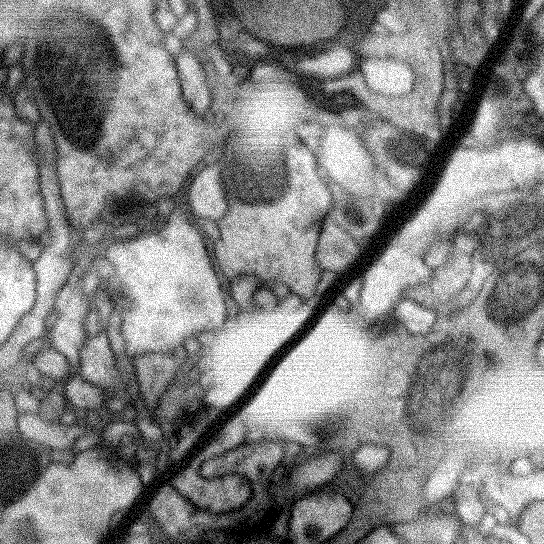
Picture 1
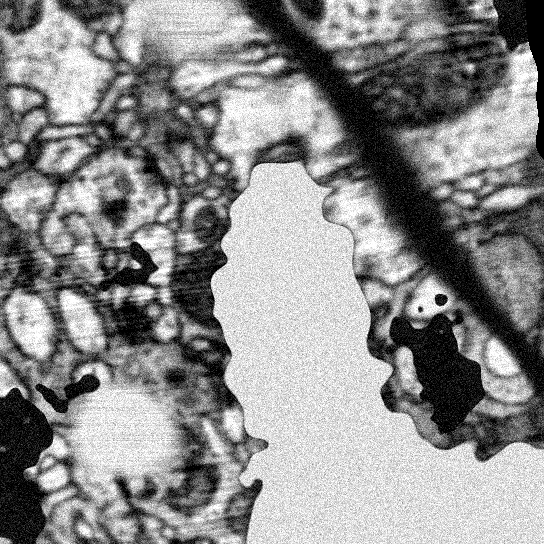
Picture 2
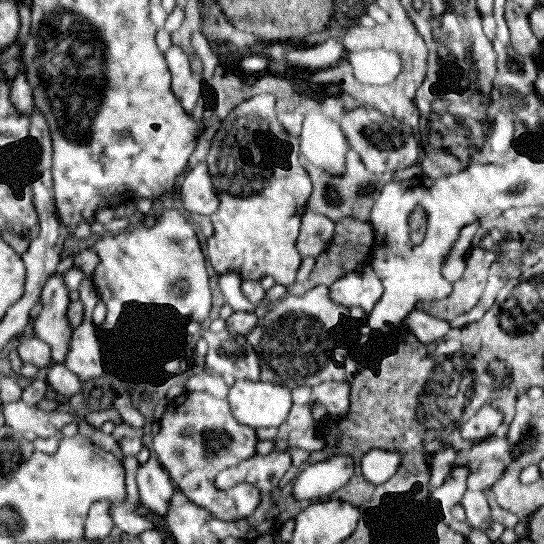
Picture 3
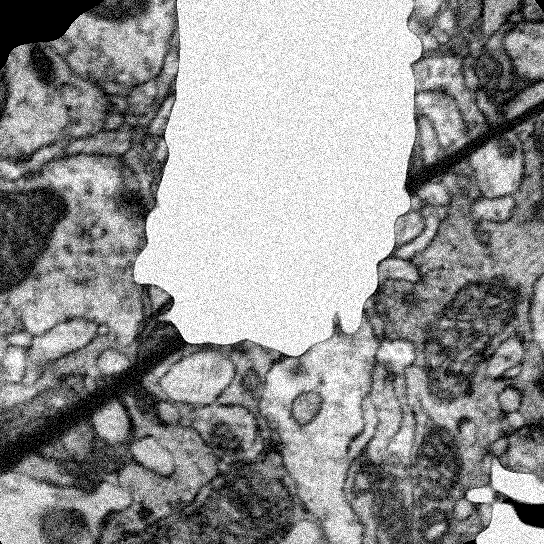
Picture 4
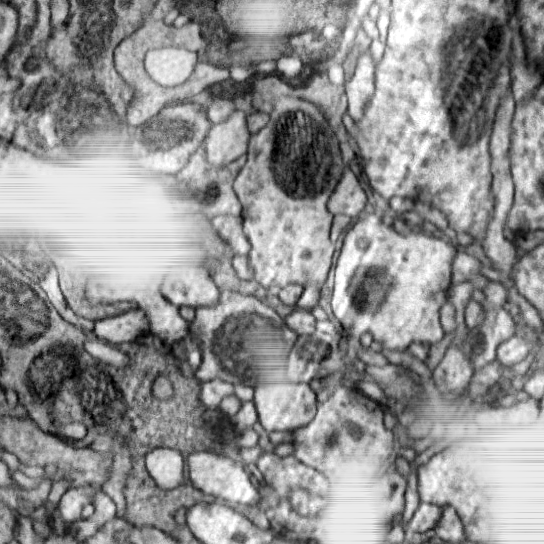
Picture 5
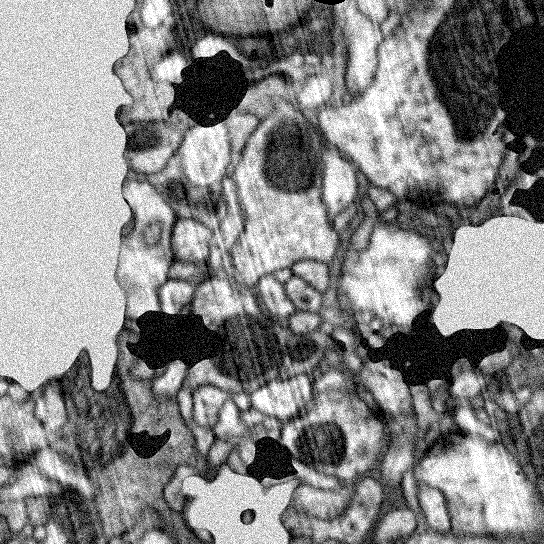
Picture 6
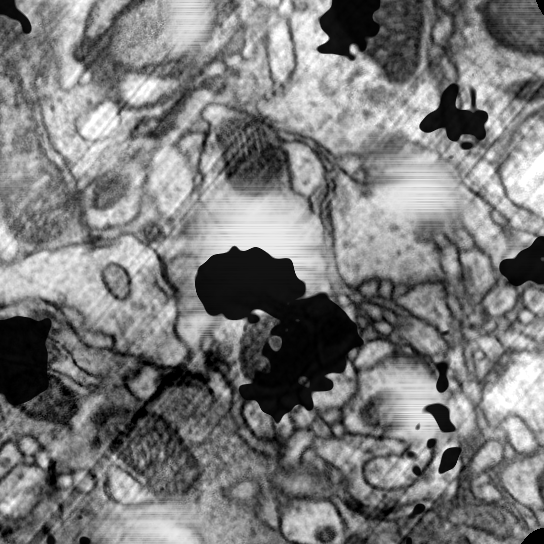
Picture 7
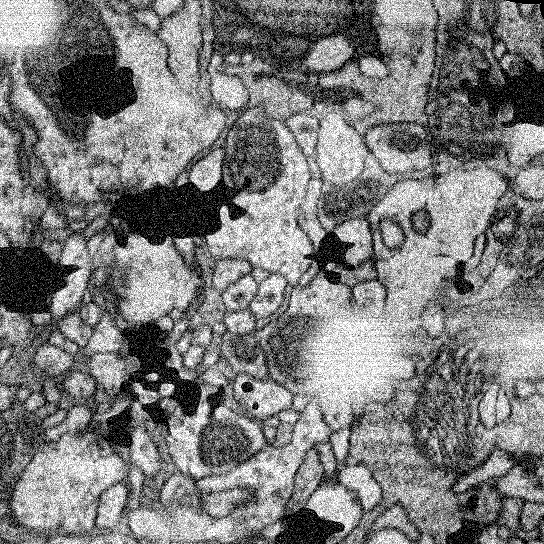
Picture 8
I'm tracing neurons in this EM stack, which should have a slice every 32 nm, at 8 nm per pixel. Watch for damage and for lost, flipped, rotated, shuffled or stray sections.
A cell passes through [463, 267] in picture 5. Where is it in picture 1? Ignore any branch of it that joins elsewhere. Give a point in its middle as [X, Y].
[103, 268]

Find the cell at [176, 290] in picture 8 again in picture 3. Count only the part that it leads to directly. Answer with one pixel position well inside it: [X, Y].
[155, 279]

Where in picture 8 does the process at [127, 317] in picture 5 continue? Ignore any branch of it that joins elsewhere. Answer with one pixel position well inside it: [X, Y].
[432, 319]

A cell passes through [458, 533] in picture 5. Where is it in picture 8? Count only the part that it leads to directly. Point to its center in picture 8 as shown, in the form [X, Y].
[112, 501]

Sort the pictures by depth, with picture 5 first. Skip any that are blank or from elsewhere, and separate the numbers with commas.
5, 2, 3, 1, 7, 4, 6, 8

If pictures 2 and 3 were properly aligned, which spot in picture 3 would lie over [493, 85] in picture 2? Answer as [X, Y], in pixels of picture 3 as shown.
[79, 20]

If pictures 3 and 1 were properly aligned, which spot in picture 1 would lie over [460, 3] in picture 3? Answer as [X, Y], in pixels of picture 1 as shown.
[477, 16]

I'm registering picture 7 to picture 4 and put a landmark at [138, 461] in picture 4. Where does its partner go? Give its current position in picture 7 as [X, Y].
[97, 106]

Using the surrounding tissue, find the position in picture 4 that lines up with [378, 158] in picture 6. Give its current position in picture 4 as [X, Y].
[127, 265]

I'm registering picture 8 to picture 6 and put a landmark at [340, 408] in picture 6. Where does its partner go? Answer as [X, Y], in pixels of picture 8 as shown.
[203, 408]

